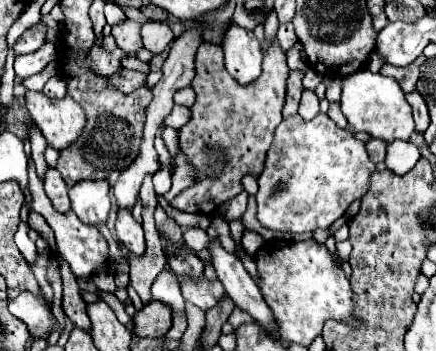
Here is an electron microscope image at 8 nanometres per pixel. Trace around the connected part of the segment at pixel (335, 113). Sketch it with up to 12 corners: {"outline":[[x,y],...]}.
{"outline":[[331,103],[327,115],[337,127],[347,129],[347,119],[339,109],[339,103]]}

